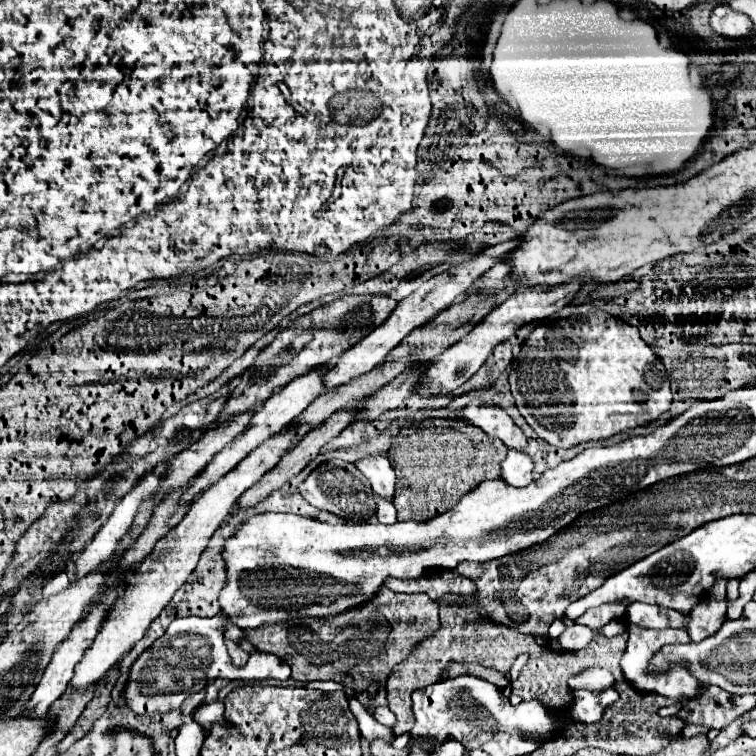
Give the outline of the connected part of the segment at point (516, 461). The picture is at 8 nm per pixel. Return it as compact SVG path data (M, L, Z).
M509 449L505 461L501 463L501 479L515 487L525 487L533 481L533 459L517 449Z

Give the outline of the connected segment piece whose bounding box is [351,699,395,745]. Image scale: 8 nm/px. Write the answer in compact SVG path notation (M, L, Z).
M351 699L351 711L355 713L355 717L357 717L357 721L359 721L361 737L363 737L367 743L381 739L381 741L387 741L387 745L393 745L395 733L393 733L389 727L381 725L379 721L375 721L373 715L369 715L369 713L365 711L365 707L363 707L357 699Z

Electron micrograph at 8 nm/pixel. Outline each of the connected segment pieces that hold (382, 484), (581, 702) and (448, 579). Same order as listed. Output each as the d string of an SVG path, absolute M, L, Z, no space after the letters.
M383 453L367 455L355 463L355 467L369 479L373 491L381 497L391 499L395 489L395 473L389 459Z
M575 691L575 701L573 707L569 709L577 721L583 723L595 723L601 719L605 707L615 701L615 691L601 691L601 693L591 693L591 691Z
M441 571L441 573L419 577L419 579L387 577L383 585L399 593L427 593L431 599L439 599L445 593L461 593L461 595L475 593L475 585L471 583L471 579L461 577L453 571Z

